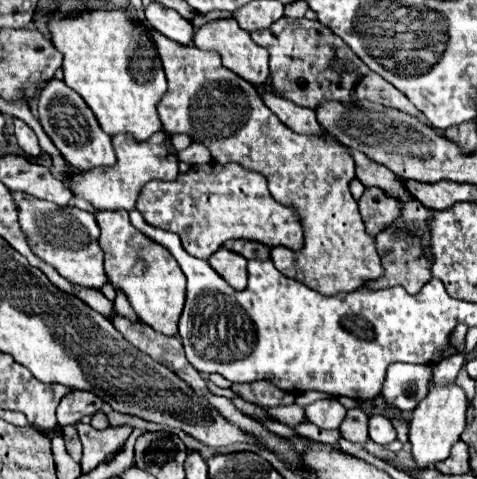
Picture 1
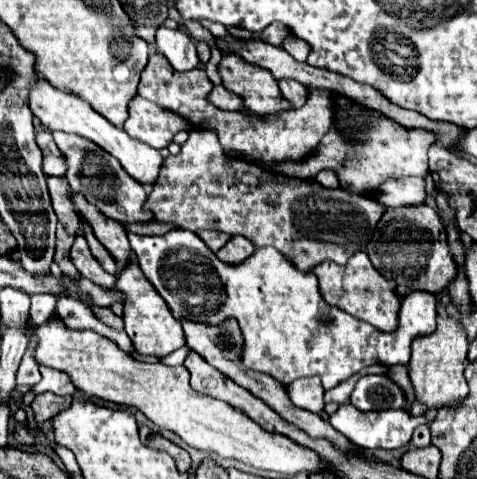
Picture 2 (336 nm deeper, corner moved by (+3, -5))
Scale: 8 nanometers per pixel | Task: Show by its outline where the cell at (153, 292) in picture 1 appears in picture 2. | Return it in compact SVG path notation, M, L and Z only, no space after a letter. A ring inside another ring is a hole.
M129 263L127 267L123 267L119 271L115 287L127 295L125 313L123 313L125 333L129 335L133 349L137 353L153 355L153 357L165 357L171 351L185 345L185 335L183 335L181 323L171 315L171 309L167 307L165 299L157 291L153 291L153 285L145 279L145 275L137 263Z

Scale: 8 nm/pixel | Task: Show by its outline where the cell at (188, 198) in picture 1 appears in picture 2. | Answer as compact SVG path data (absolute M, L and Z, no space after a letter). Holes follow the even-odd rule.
M193 129L179 155L165 159L159 181L149 193L149 209L157 221L175 223L177 229L215 229L243 235L255 247L273 245L301 271L311 271L325 259L345 265L353 253L367 247L385 213L369 197L345 189L321 189L299 179L277 181L257 165L229 159L209 129Z

